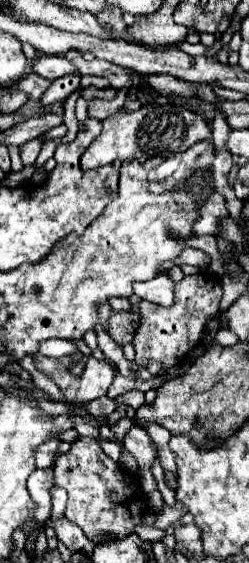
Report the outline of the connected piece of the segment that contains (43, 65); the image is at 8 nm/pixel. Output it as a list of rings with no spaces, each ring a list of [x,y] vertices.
[[[41,55],[35,63],[33,63],[33,71],[49,81],[55,81],[59,77],[63,77],[65,73],[75,73],[75,67],[71,61],[67,61],[61,55]]]

